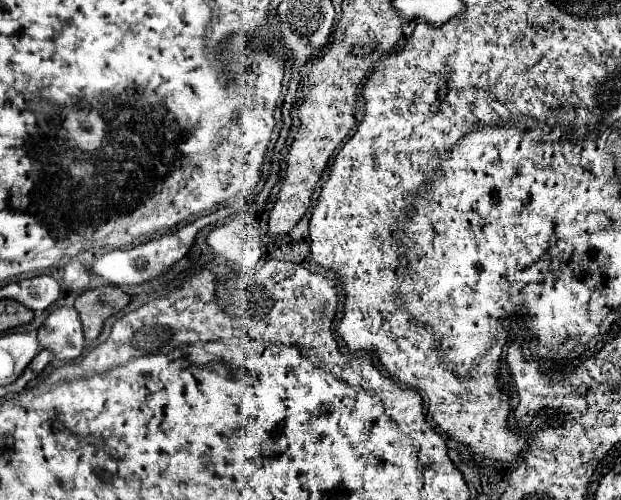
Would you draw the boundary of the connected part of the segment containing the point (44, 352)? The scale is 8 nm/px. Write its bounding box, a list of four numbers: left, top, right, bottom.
[31,349,55,375]

